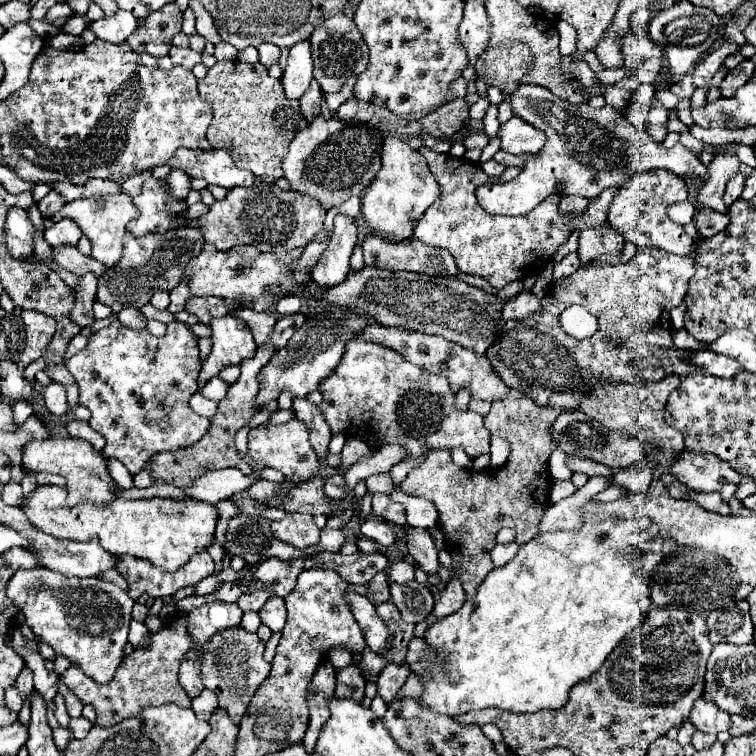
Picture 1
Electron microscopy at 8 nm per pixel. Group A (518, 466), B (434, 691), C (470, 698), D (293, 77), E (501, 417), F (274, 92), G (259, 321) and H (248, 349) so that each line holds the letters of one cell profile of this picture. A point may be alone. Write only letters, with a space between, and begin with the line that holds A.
A E
B C
D
F
G
H

